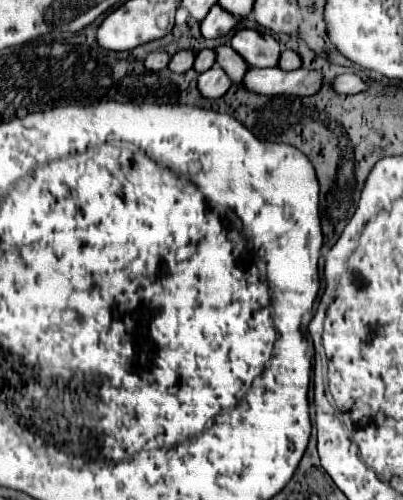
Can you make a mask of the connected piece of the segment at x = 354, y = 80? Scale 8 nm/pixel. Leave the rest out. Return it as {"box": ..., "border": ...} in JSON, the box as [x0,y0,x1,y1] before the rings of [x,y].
{"box":[330,74,366,94],"border":[[[342,74],[330,82],[332,90],[338,94],[356,94],[366,88],[366,84],[356,74]]]}

